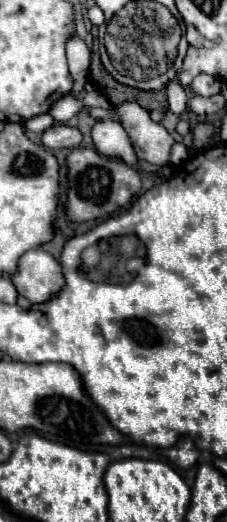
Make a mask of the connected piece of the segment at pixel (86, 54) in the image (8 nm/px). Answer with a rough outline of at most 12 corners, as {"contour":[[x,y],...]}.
{"contour":[[77,34],[67,38],[73,96],[87,82],[91,52]]}

